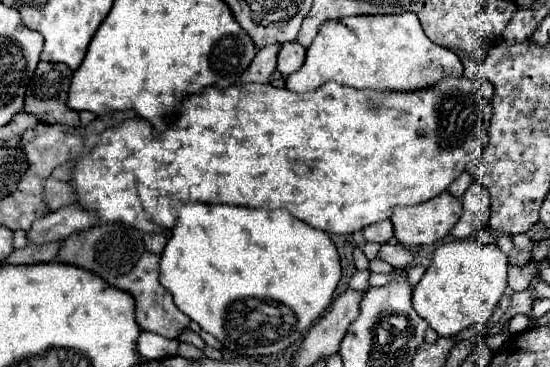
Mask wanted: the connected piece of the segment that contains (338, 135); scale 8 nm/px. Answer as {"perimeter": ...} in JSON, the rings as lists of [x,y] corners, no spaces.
{"perimeter":[[[445,76],[439,84],[433,84],[431,88],[423,88],[421,92],[355,90],[355,88],[341,86],[341,84],[337,84],[337,82],[327,82],[327,84],[323,84],[321,88],[317,88],[315,92],[305,92],[305,94],[295,94],[295,92],[291,92],[291,90],[287,90],[287,88],[275,88],[275,86],[271,86],[271,84],[233,84],[233,86],[225,88],[225,90],[213,88],[213,86],[211,86],[211,88],[205,88],[203,92],[199,92],[199,94],[195,94],[195,96],[187,96],[187,98],[183,100],[183,110],[181,110],[181,114],[175,118],[175,122],[173,122],[173,124],[169,126],[169,130],[163,132],[163,134],[155,134],[153,128],[151,128],[151,124],[145,122],[145,120],[141,120],[141,118],[125,120],[121,126],[105,130],[105,132],[101,134],[101,138],[99,138],[99,144],[95,144],[93,150],[91,150],[89,154],[85,154],[85,156],[81,156],[81,158],[77,158],[77,160],[71,162],[71,164],[75,166],[71,184],[73,184],[75,192],[79,194],[79,202],[81,202],[85,208],[91,208],[91,210],[95,208],[95,210],[99,212],[99,218],[101,218],[101,220],[107,220],[107,222],[123,222],[123,224],[129,224],[129,226],[133,226],[133,228],[137,228],[137,230],[143,230],[143,233],[157,233],[172,229],[173,224],[175,224],[175,218],[177,218],[177,206],[179,206],[179,204],[185,204],[185,202],[189,202],[189,200],[195,200],[195,202],[207,202],[207,204],[233,204],[233,206],[249,206],[249,208],[285,208],[285,210],[289,210],[295,218],[299,218],[299,220],[307,222],[309,226],[319,228],[319,230],[323,230],[323,232],[329,232],[329,234],[353,234],[353,232],[357,232],[357,230],[363,230],[363,228],[369,226],[369,224],[375,224],[375,222],[381,222],[381,220],[391,218],[391,210],[393,210],[395,206],[413,206],[413,204],[431,200],[431,198],[435,198],[437,194],[445,192],[445,190],[449,188],[449,184],[451,184],[461,172],[465,172],[465,166],[467,166],[471,160],[475,160],[479,154],[483,154],[483,148],[487,148],[489,118],[491,118],[491,102],[485,100],[483,96],[479,96],[479,94],[471,88],[471,80],[465,78],[465,76]]]}

